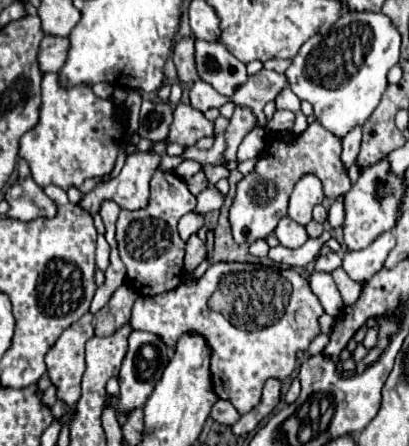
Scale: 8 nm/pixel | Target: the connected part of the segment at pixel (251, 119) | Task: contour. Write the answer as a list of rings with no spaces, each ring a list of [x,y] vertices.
[[[237,107],[233,117],[231,117],[231,123],[229,127],[225,129],[225,137],[227,137],[227,151],[223,153],[225,159],[229,161],[235,161],[235,153],[237,153],[237,147],[239,143],[243,141],[243,137],[253,131],[257,127],[257,117],[251,109],[247,107]]]

